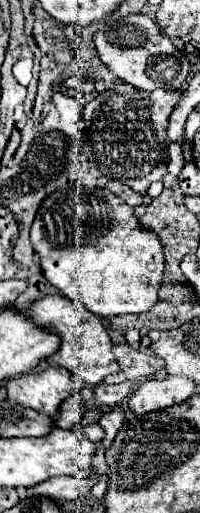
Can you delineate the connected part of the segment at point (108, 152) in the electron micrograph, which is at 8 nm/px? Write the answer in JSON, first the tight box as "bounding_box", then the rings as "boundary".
{"bounding_box":[83,82,181,194],"boundary":[[[125,82],[115,84],[115,88],[101,92],[85,108],[83,152],[105,176],[145,194],[167,172],[167,164],[161,164],[161,146],[167,142],[169,116],[177,108],[179,98],[181,92],[177,90],[157,88],[157,92],[143,92]]]}

